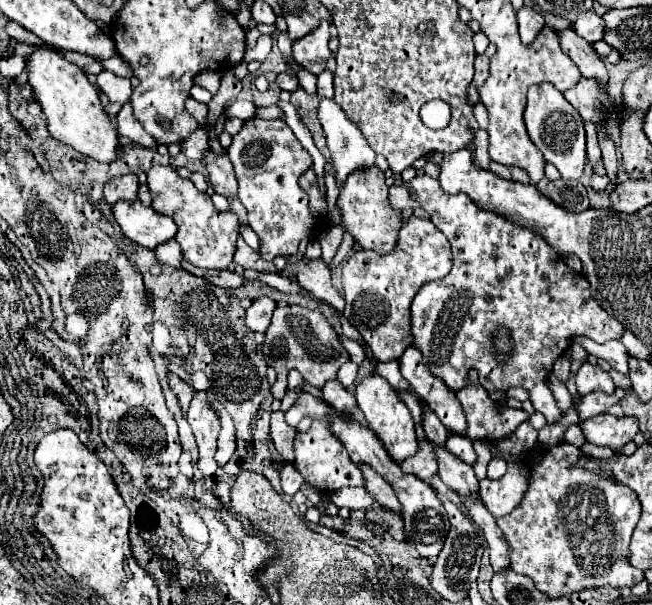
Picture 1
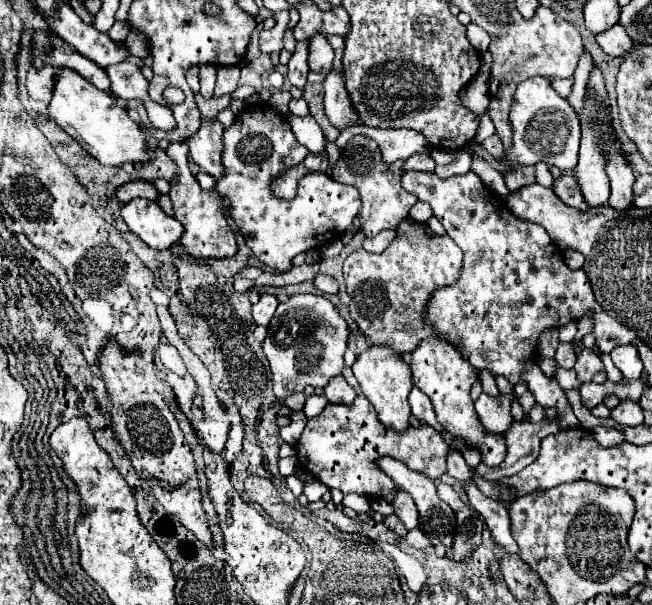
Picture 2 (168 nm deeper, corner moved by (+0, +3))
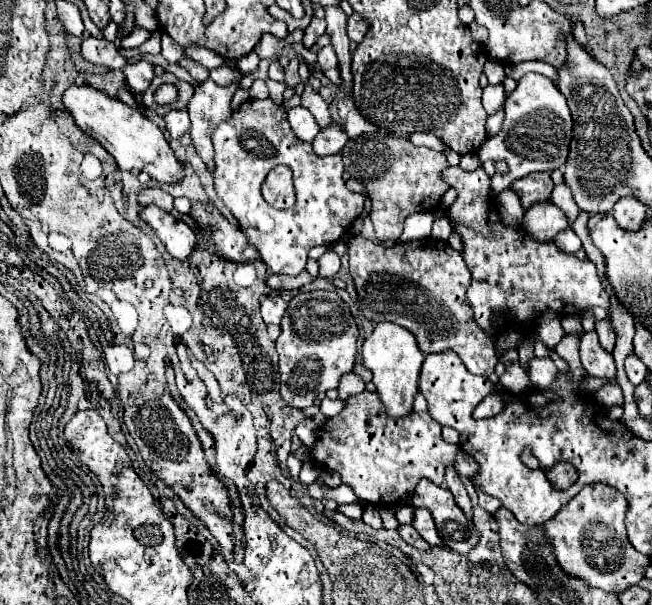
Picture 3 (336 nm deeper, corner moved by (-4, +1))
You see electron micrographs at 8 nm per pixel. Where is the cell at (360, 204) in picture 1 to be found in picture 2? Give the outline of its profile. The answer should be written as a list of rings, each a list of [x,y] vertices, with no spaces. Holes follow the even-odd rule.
[[[356,135],[351,138],[351,141],[345,145],[345,149],[341,151],[339,161],[331,169],[331,177],[335,181],[339,181],[339,183],[347,183],[347,185],[357,187],[357,191],[361,193],[363,207],[361,207],[357,217],[361,221],[363,233],[371,239],[383,229],[397,229],[397,223],[401,223],[401,219],[407,219],[409,209],[417,203],[417,197],[413,193],[407,193],[401,187],[401,175],[407,169],[429,169],[431,171],[433,168],[435,168],[435,161],[432,157],[425,155],[425,153],[415,153],[403,163],[401,169],[391,171],[389,165],[383,163],[381,149],[377,147],[377,143],[367,136]]]

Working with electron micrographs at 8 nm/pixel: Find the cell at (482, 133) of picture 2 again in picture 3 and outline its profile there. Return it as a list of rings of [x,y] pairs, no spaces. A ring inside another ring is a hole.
[[[487,85],[483,89],[483,107],[489,115],[495,115],[499,109],[503,109],[507,95],[505,95],[505,87],[503,85]]]

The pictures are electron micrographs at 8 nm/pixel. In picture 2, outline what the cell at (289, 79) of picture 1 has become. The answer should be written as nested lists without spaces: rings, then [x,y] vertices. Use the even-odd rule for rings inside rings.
[[[301,41],[301,43],[297,43],[297,47],[295,47],[295,53],[293,53],[293,57],[291,57],[291,61],[289,61],[289,81],[291,81],[291,85],[295,85],[295,87],[305,87],[305,83],[307,83],[307,73],[309,73],[309,67],[307,67],[307,51],[309,49],[309,41]]]

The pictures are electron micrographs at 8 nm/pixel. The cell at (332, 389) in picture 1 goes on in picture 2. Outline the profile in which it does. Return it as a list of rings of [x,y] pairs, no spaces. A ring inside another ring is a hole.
[[[343,375],[333,377],[323,391],[325,391],[325,397],[329,399],[329,403],[345,403],[345,405],[349,405],[357,397],[355,389],[343,379]]]

